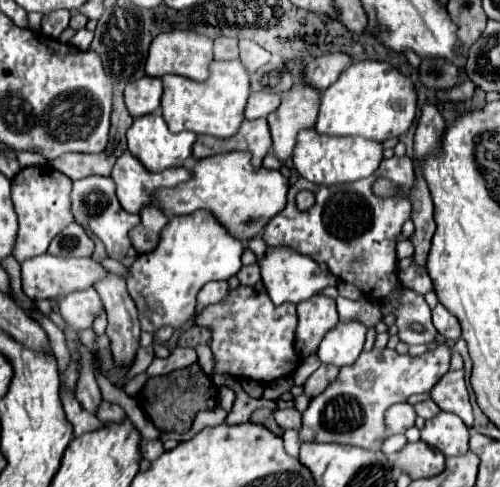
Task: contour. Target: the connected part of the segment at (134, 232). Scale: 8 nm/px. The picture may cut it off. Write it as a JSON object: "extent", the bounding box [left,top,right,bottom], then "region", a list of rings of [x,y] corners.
{"extent":[129,205,169,253],"region":[[[155,205],[143,207],[139,215],[141,215],[141,223],[129,231],[129,237],[137,253],[149,253],[157,247],[161,231],[169,223],[169,219]]]}

